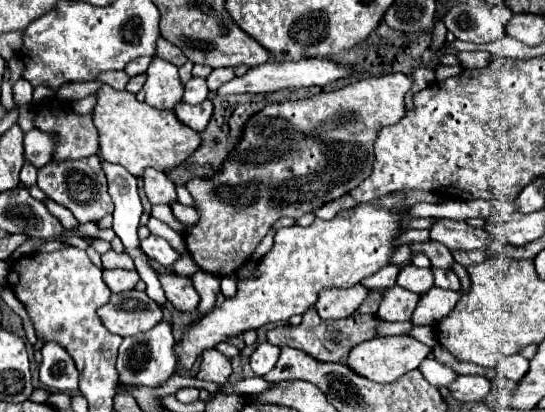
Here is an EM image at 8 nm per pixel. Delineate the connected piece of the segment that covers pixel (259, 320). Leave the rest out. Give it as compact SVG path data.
M383 198L371 202L371 204L359 204L351 210L343 210L331 220L315 220L311 226L291 226L277 230L275 246L271 252L267 252L259 260L259 268L255 272L253 280L239 282L237 284L237 296L231 300L225 300L221 306L215 306L205 318L193 322L189 330L185 332L181 344L175 346L179 364L183 368L191 368L195 358L201 356L205 348L215 348L215 344L225 342L229 336L239 336L245 330L257 330L265 324L275 322L287 322L293 314L303 314L307 308L311 308L317 300L317 294L323 288L349 288L361 282L363 278L369 278L383 266L391 264L391 256L399 250L395 240L405 232L405 220L413 220L409 210L413 204L401 204L395 208L381 206Z

